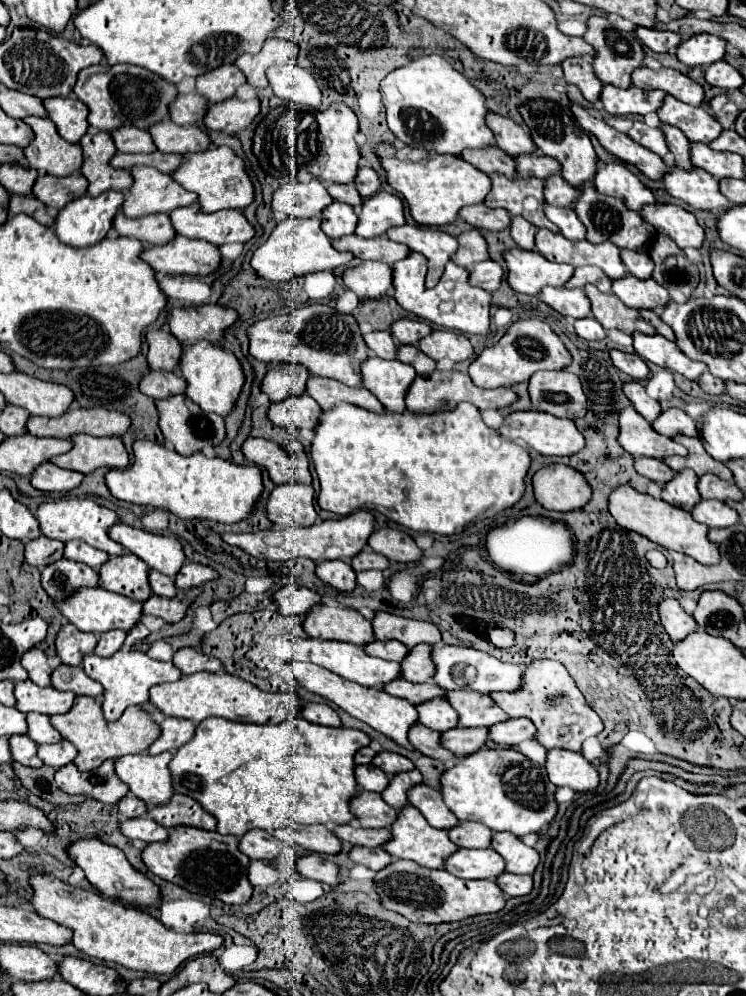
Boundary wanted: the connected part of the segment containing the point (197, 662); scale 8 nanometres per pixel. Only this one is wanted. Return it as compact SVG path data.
M181 648L173 656L173 664L183 674L195 674L195 672L221 672L223 664L207 654L201 654L197 648Z

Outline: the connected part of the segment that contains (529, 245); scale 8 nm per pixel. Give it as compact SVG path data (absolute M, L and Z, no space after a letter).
M513 216L509 228L511 228L511 238L515 240L515 244L519 248L535 250L535 232L537 232L537 228L531 222L527 222L521 216Z

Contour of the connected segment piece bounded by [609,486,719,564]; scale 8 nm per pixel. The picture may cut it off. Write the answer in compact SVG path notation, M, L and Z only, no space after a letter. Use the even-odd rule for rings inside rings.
M619 486L609 494L609 512L621 528L633 530L667 550L683 552L701 564L713 564L719 558L717 546L713 546L713 542L709 542L707 538L707 526L701 526L701 522L695 522L691 512L679 506L667 504L661 498L641 494L633 490L631 486Z

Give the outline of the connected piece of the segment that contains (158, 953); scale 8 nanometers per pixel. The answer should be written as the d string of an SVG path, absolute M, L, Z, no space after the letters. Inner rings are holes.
M33 874L29 878L33 898L31 904L35 912L49 918L65 928L73 930L71 944L99 960L111 960L131 970L141 970L147 974L173 974L187 958L213 952L223 946L223 938L211 932L191 932L181 934L165 928L157 918L139 908L125 908L125 904L115 904L115 900L101 898L95 890L71 888L51 874Z

